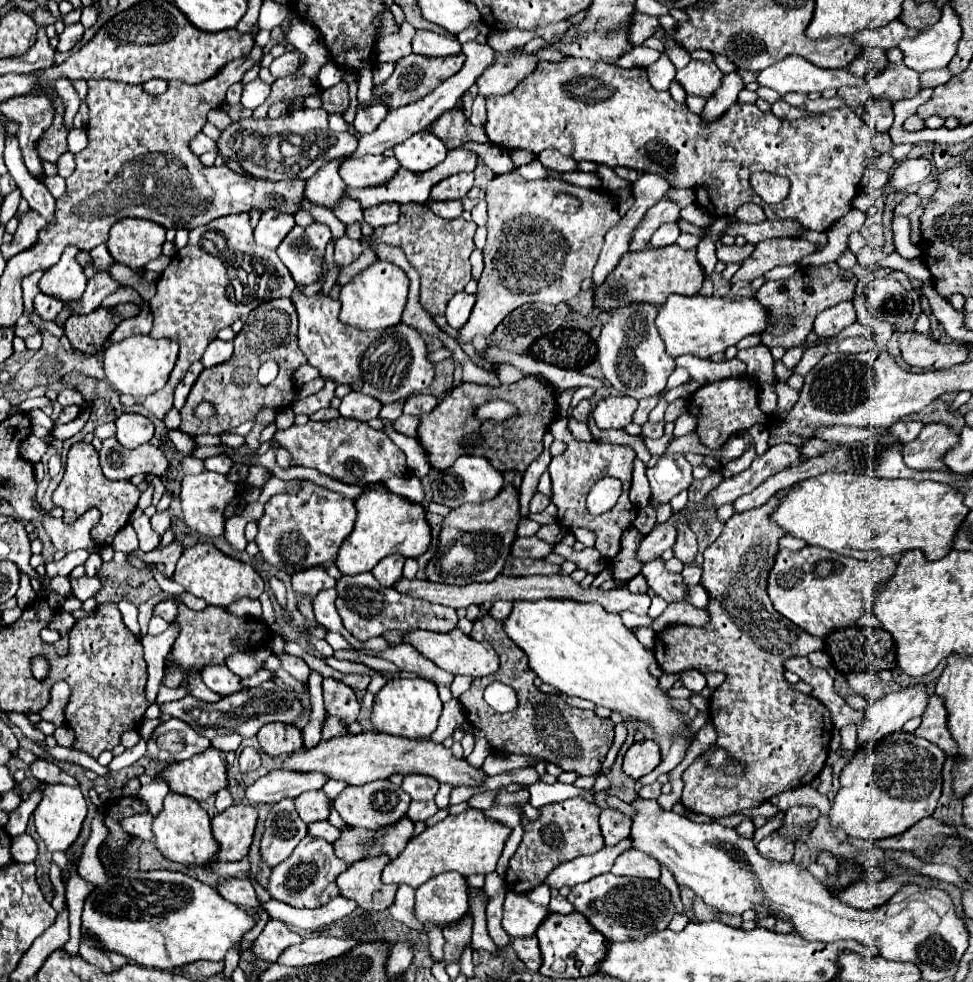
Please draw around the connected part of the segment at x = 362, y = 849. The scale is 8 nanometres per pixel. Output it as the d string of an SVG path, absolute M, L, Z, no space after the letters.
M406 816L392 826L378 830L344 828L340 832L340 838L334 842L334 854L348 866L352 866L358 860L382 854L394 860L406 848L412 834L414 834L414 822Z

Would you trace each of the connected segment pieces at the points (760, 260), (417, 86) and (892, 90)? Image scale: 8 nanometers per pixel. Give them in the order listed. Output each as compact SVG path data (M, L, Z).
M770 238L762 240L754 246L754 252L740 264L740 270L732 276L732 282L746 280L752 282L754 278L764 276L768 270L776 266L790 266L798 264L804 256L816 252L820 246L808 242L804 238Z
M410 54L404 56L402 60L396 62L394 74L384 82L384 86L378 88L378 92L388 94L388 106L390 108L398 108L404 104L412 104L416 100L420 100L420 96L426 96L428 92L432 92L440 82L444 82L446 78L454 76L464 64L464 54L454 54L454 56L442 56L442 58L428 58L428 56L418 56L418 54Z
M888 64L872 82L868 82L872 98L884 96L892 100L912 98L920 92L918 72L904 64Z

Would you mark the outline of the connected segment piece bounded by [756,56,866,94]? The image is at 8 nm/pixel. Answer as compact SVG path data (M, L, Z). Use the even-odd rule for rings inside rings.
M788 56L770 68L762 70L758 74L758 84L772 88L780 94L786 92L822 92L826 88L838 90L840 86L862 86L866 80L850 74L846 68L836 70L824 70L808 60L802 60L800 56Z

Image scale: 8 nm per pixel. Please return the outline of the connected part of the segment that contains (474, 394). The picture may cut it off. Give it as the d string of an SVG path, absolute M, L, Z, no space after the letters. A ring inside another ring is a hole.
M528 374L514 384L502 384L496 388L464 382L458 388L454 388L452 394L442 398L430 414L422 416L418 438L430 454L430 464L438 470L448 470L458 456L472 454L490 458L492 466L500 472L518 470L524 474L530 462L544 452L544 434L556 418L560 418L560 412L556 404L554 386L542 380L540 374ZM492 400L508 400L512 406L516 406L518 414L502 422L478 420L474 414L476 408Z

